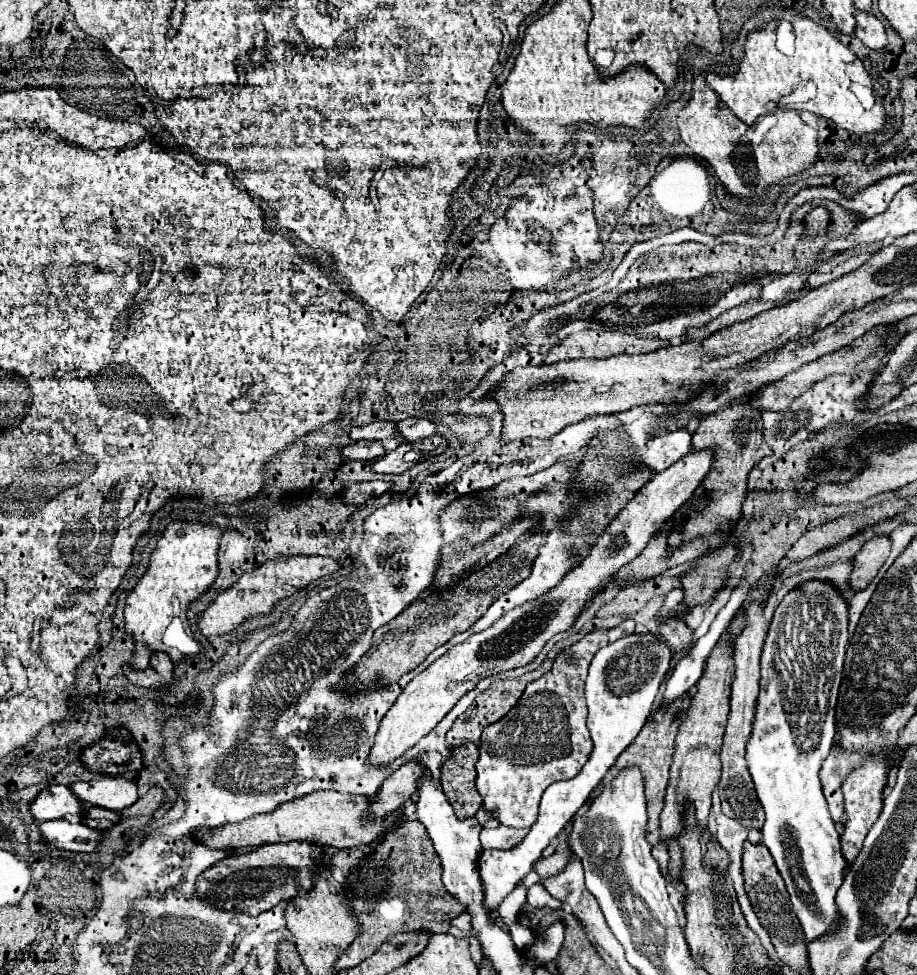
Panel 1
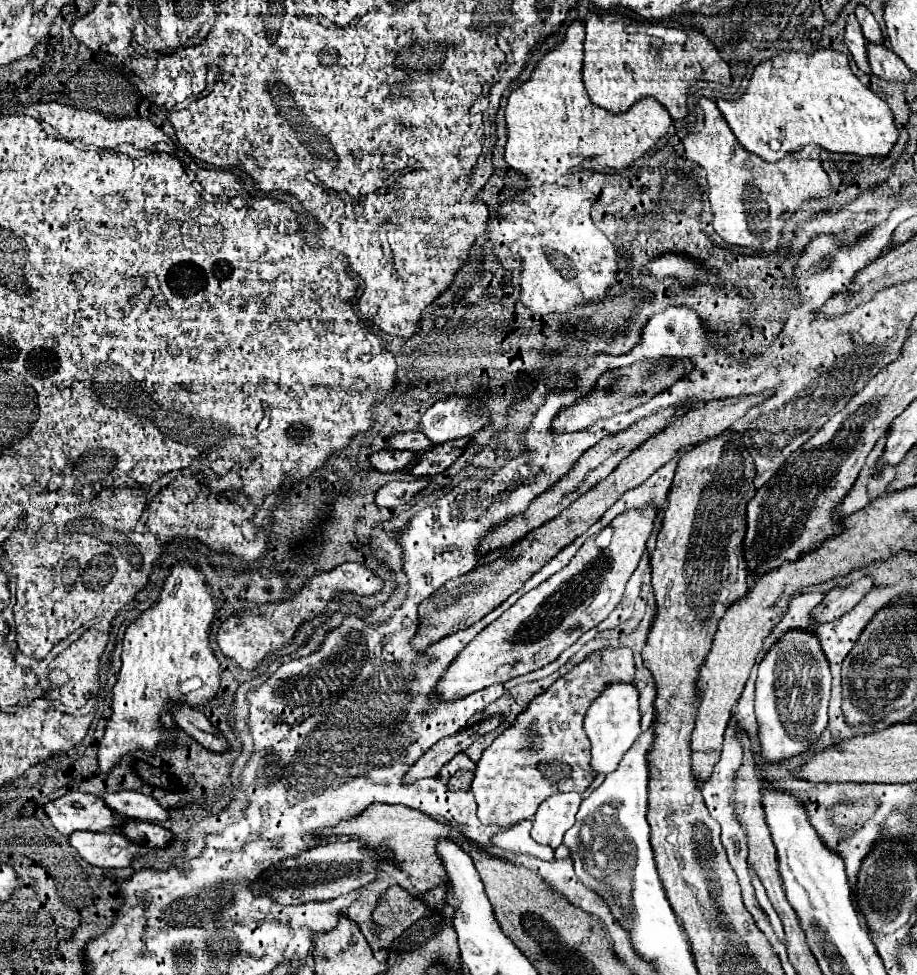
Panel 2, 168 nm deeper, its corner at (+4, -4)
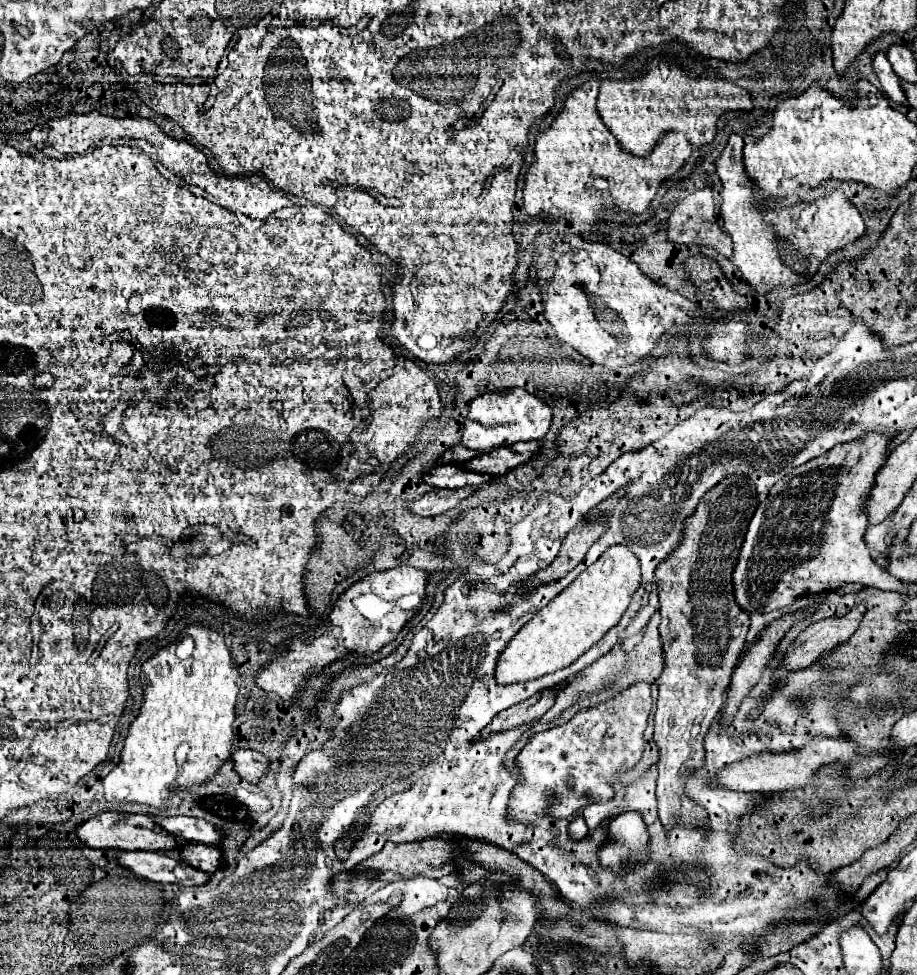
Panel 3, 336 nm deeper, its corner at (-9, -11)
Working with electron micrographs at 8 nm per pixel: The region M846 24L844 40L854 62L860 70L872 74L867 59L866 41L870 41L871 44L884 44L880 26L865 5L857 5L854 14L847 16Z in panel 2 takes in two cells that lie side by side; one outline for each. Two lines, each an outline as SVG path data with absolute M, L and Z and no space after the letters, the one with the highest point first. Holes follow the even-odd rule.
M857 5L854 14L859 24L861 24L866 41L870 41L871 44L884 44L880 26L871 14L870 9L865 5Z
M855 14L847 16L846 24L844 29L844 40L849 52L855 60L854 62L860 70L863 70L863 72L872 74L867 59L866 39L863 36L861 24L859 24Z

